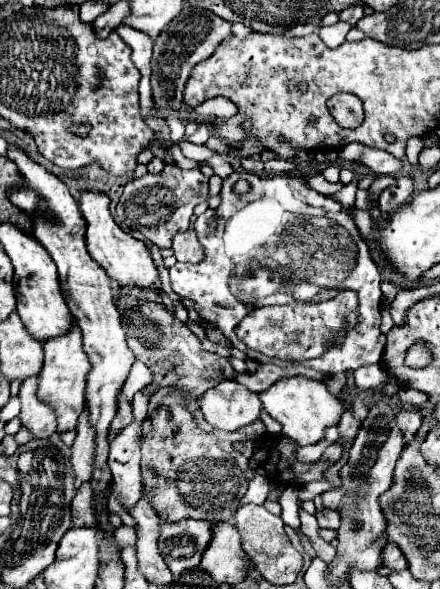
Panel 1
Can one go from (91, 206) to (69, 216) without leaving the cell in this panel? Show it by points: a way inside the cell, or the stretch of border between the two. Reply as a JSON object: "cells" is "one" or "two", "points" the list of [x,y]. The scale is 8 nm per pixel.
{"cells":"two","points":[[78,200],[83,219],[85,219],[87,224],[87,251],[94,259],[94,262],[97,262],[106,271],[107,277],[111,278],[112,284]]}

